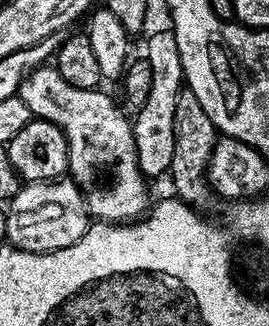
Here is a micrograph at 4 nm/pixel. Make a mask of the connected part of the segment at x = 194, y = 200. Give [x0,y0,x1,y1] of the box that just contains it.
[167,89,217,209]

